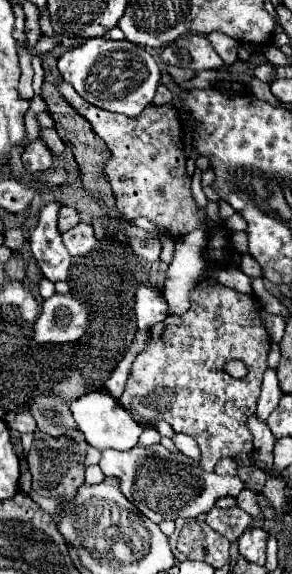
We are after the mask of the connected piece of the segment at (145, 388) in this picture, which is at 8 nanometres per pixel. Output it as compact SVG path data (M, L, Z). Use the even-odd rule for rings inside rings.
M197 284L197 286L191 290L189 300L191 300L191 308L185 312L185 316L183 316L181 320L177 320L177 322L165 320L165 322L155 324L155 326L151 328L151 342L149 342L147 350L143 350L143 352L135 358L135 362L133 362L133 366L131 366L131 372L129 372L129 378L127 378L127 384L125 384L125 392L123 392L121 398L119 398L119 404L121 404L121 406L133 416L133 420L135 420L137 424L141 424L141 426L155 426L157 422L167 422L175 432L183 432L183 434L195 438L197 444L199 444L199 448L201 448L201 462L199 462L199 464L201 464L201 468L205 468L205 470L211 472L213 466L215 466L221 458L229 458L229 456L235 456L235 454L239 454L239 452L253 452L253 436L251 436L251 432L249 432L249 428L247 428L247 418L253 416L255 404L257 404L259 394L261 394L261 380L263 380L263 374L265 374L265 370L267 370L267 352L269 352L271 338L269 338L269 334L267 334L267 330L265 330L265 326L263 326L263 308L261 308L261 304L259 304L259 300L257 300L255 296L249 296L249 294L245 296L245 294L235 292L235 290L231 290L231 288L225 288L225 286L221 286L221 284L215 284L215 286ZM229 360L241 360L241 362L245 362L247 368L249 368L247 378L235 380L235 378L231 378L229 374L225 374L225 372L223 372L223 366L225 366L225 362L229 362Z

